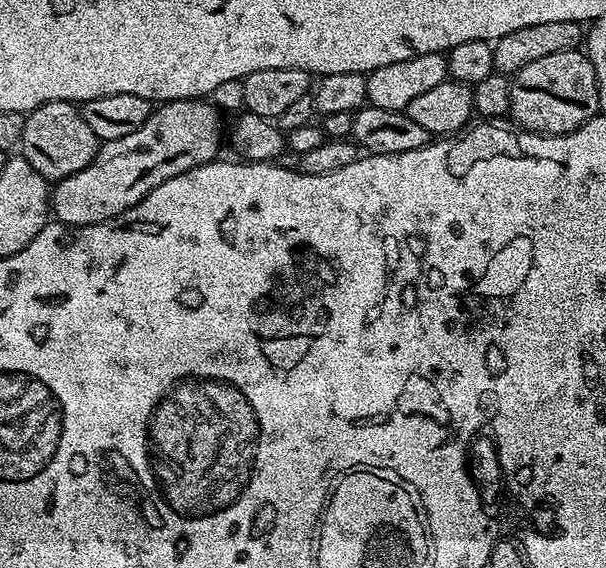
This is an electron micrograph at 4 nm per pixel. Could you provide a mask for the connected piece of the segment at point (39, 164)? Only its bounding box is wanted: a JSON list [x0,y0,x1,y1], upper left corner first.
[19,101,98,183]

